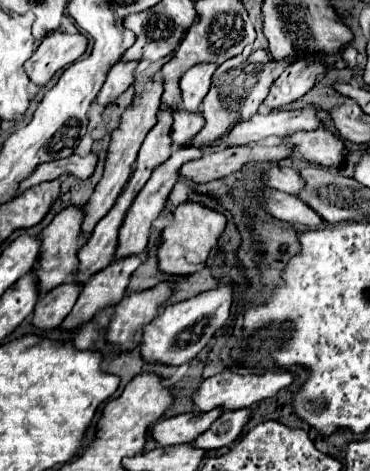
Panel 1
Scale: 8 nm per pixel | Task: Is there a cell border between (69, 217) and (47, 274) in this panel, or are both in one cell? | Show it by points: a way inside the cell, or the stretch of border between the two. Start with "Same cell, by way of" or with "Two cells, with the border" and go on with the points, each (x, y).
Same cell, by way of (56, 274)

